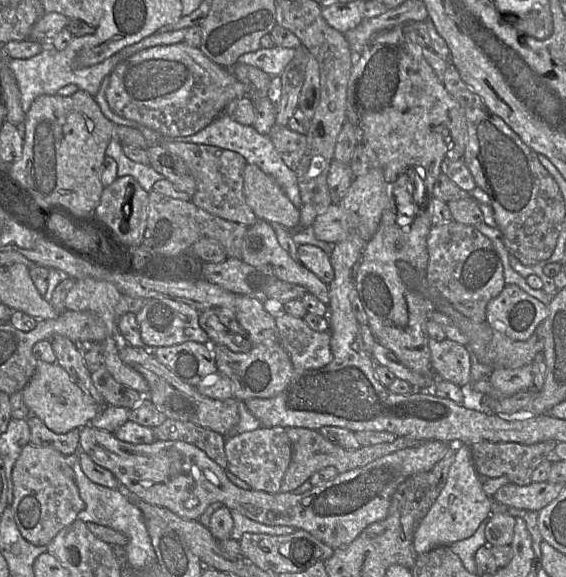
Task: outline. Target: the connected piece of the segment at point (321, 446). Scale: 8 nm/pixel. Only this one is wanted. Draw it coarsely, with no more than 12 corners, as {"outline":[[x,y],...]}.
{"outline":[[286,428],[292,458],[280,492],[292,492],[315,472],[344,473],[393,452],[416,438],[346,450],[318,430]]}

